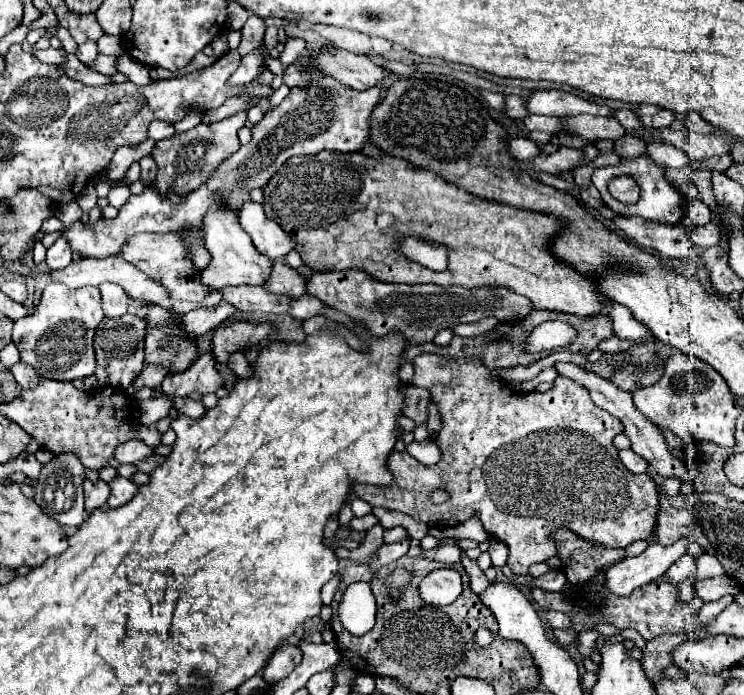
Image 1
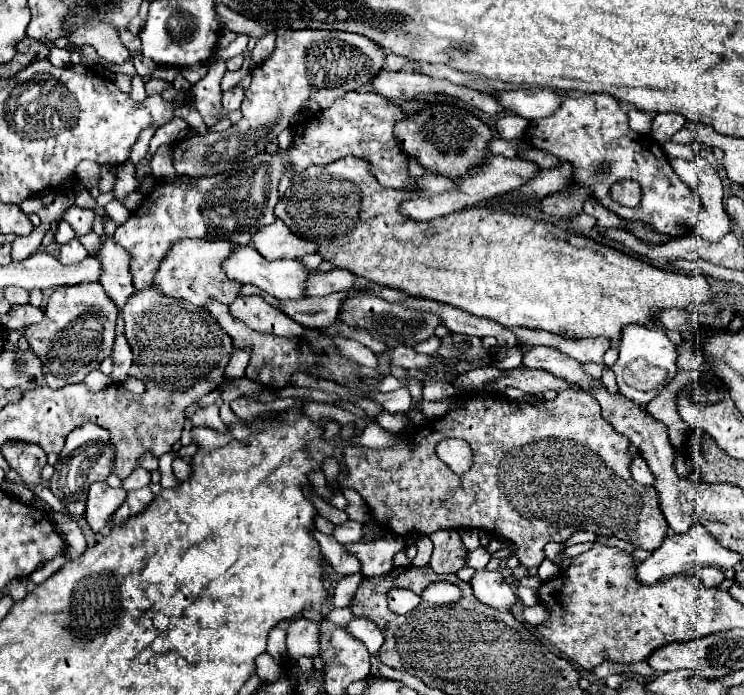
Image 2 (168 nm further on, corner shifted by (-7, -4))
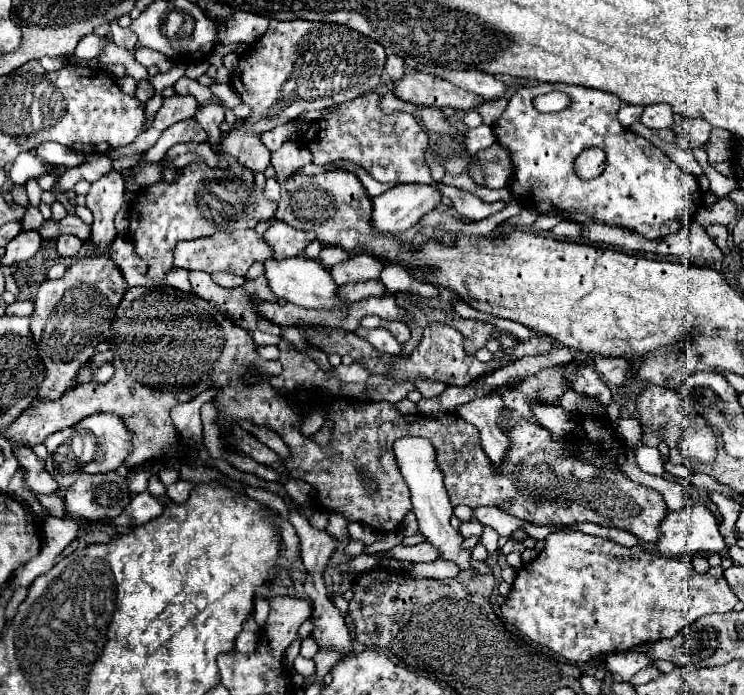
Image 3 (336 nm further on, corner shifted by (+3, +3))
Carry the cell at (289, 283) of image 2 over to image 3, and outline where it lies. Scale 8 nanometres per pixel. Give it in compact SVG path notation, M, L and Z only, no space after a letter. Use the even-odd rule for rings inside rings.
M296 256L290 260L266 260L266 278L272 288L272 292L278 298L284 298L296 306L302 308L316 308L316 310L342 310L346 312L350 308L350 302L342 300L338 296L338 284L332 280L326 266L322 266L318 260Z

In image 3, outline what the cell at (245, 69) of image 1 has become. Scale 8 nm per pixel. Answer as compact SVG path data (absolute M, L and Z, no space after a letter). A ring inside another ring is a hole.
M218 104L210 106L200 106L196 114L196 122L206 130L208 142L216 154L220 154L220 140L222 140L222 130L220 124L224 122L224 110Z

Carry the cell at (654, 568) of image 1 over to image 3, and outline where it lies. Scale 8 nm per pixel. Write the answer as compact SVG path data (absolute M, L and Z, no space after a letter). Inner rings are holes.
M694 506L694 508L682 508L678 512L668 512L668 516L662 522L662 538L658 540L658 552L664 556L680 556L680 554L722 554L726 550L724 538L718 532L718 524L714 520L714 514L706 506Z

